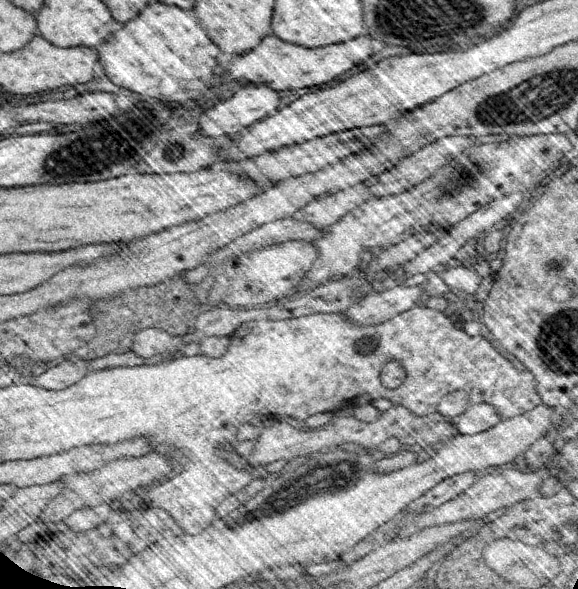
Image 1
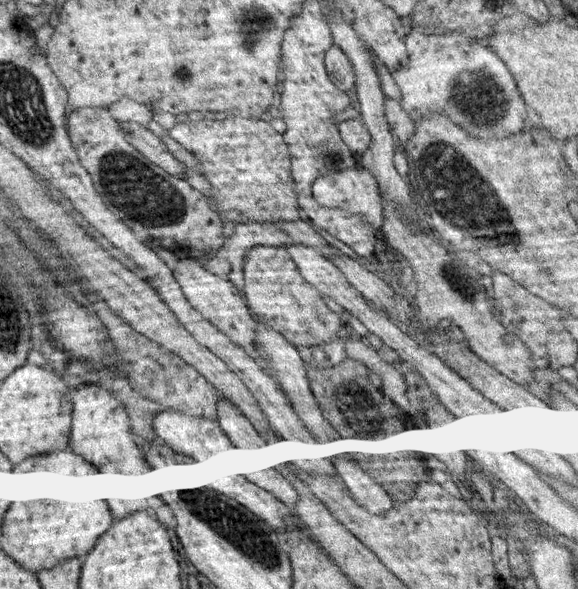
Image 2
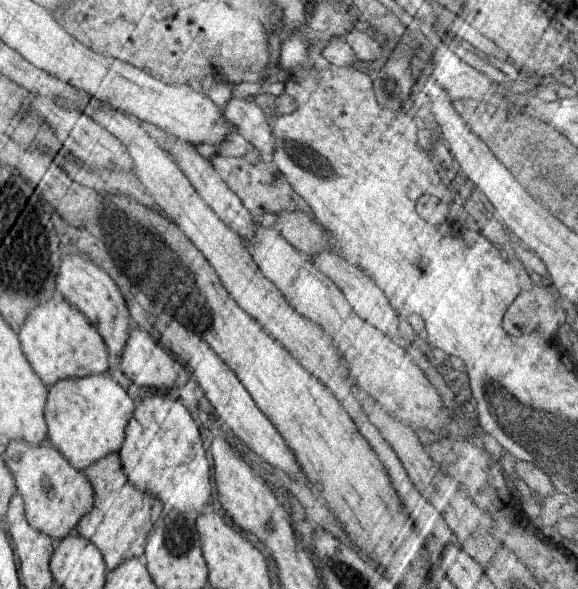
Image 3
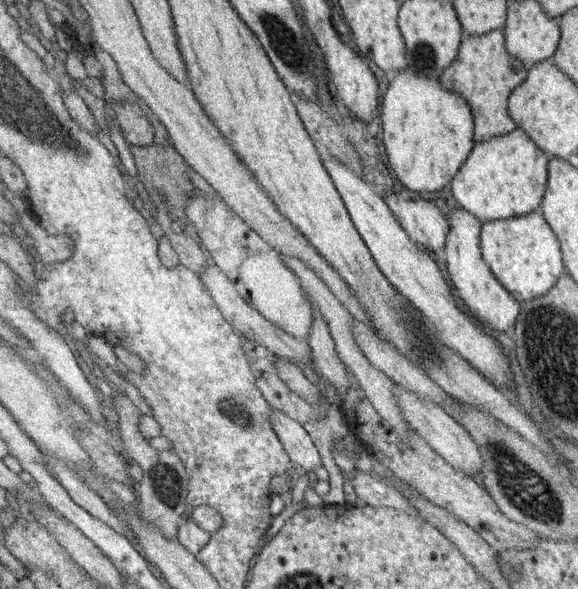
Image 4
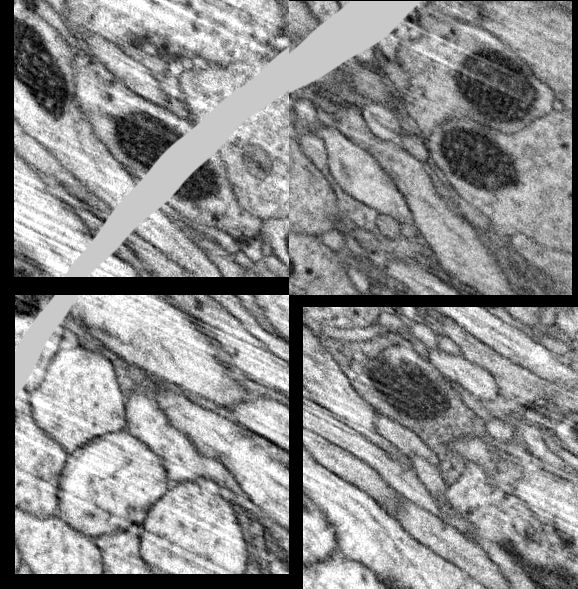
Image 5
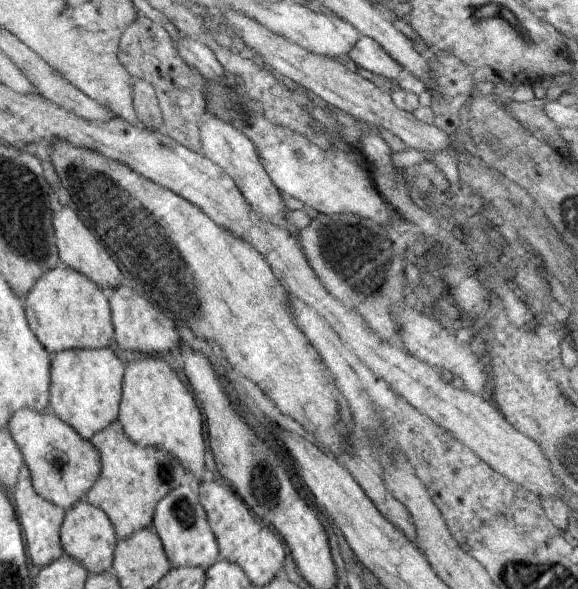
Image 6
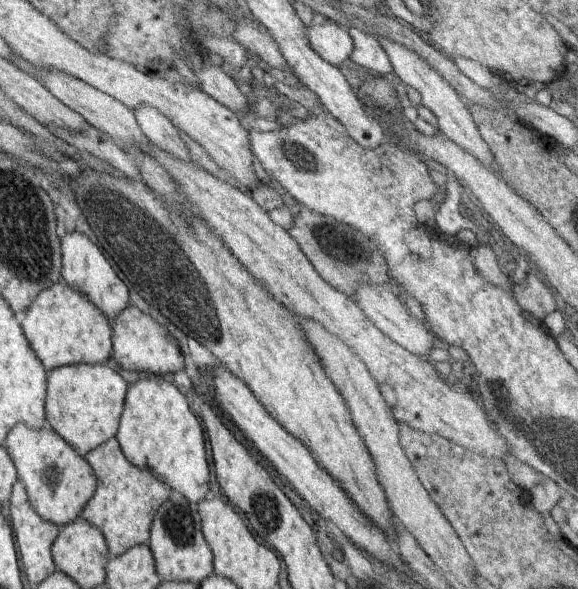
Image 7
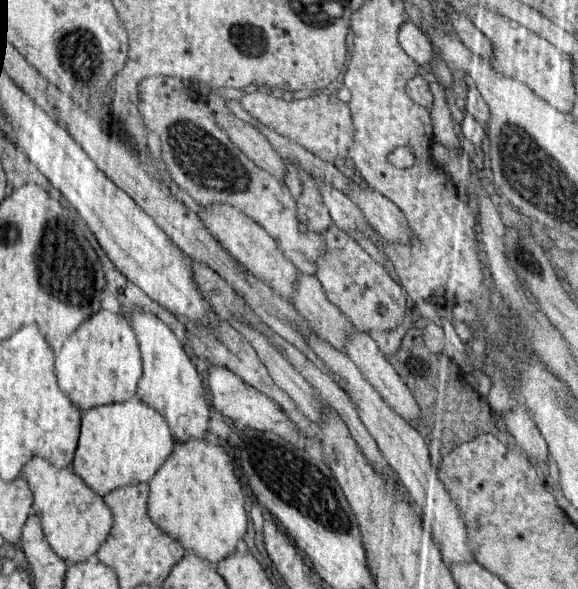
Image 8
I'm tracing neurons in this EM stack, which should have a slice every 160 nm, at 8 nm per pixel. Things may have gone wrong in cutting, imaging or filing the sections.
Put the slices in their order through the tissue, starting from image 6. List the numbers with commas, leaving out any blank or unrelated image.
6, 7, 3, 4, 1, 8, 2, 5

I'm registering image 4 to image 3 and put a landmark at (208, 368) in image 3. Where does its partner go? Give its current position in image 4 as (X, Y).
(377, 230)

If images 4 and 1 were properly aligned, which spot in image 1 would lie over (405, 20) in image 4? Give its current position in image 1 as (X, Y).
(68, 43)

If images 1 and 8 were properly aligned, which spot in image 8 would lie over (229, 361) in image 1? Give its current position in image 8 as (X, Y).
(461, 305)

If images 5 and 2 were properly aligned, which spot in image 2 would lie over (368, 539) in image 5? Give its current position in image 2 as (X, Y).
(301, 564)

